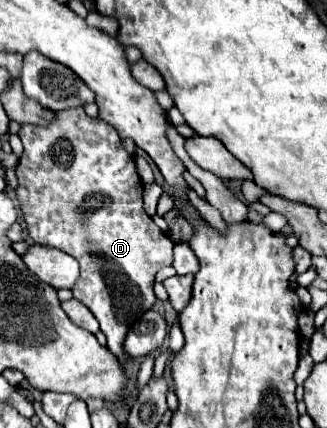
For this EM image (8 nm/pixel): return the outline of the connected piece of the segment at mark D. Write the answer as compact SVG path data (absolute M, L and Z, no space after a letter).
M75 107L75 109L63 109L55 115L55 121L47 127L37 127L37 125L23 125L19 131L19 137L23 141L23 155L19 159L17 165L17 179L19 179L19 187L17 187L17 201L23 213L23 219L27 223L27 233L33 239L33 243L41 243L41 245L53 245L65 253L69 253L71 257L75 257L79 261L79 279L75 283L75 287L71 287L71 293L77 301L83 301L85 307L91 309L91 313L95 315L95 319L101 325L101 331L107 335L107 347L113 355L119 357L121 363L125 363L125 353L123 353L123 337L129 331L129 327L147 311L153 307L153 303L157 301L155 293L153 293L153 283L155 283L155 275L161 267L171 265L173 261L173 241L153 223L153 219L145 213L143 209L143 183L141 177L137 173L135 161L133 157L121 147L121 137L117 135L115 127L111 127L109 123L105 123L103 119L91 119L87 117L87 113L83 111L83 107Z

